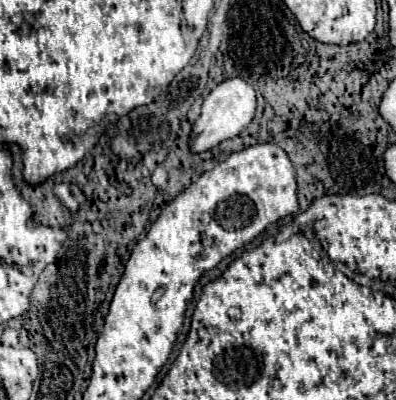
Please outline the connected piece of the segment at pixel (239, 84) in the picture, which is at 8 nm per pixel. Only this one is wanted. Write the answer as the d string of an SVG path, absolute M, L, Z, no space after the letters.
M227 79L219 83L211 93L203 99L201 105L201 115L193 123L193 131L189 137L189 149L193 153L203 153L209 151L211 147L219 145L221 141L237 137L253 119L255 115L255 91L245 79Z

